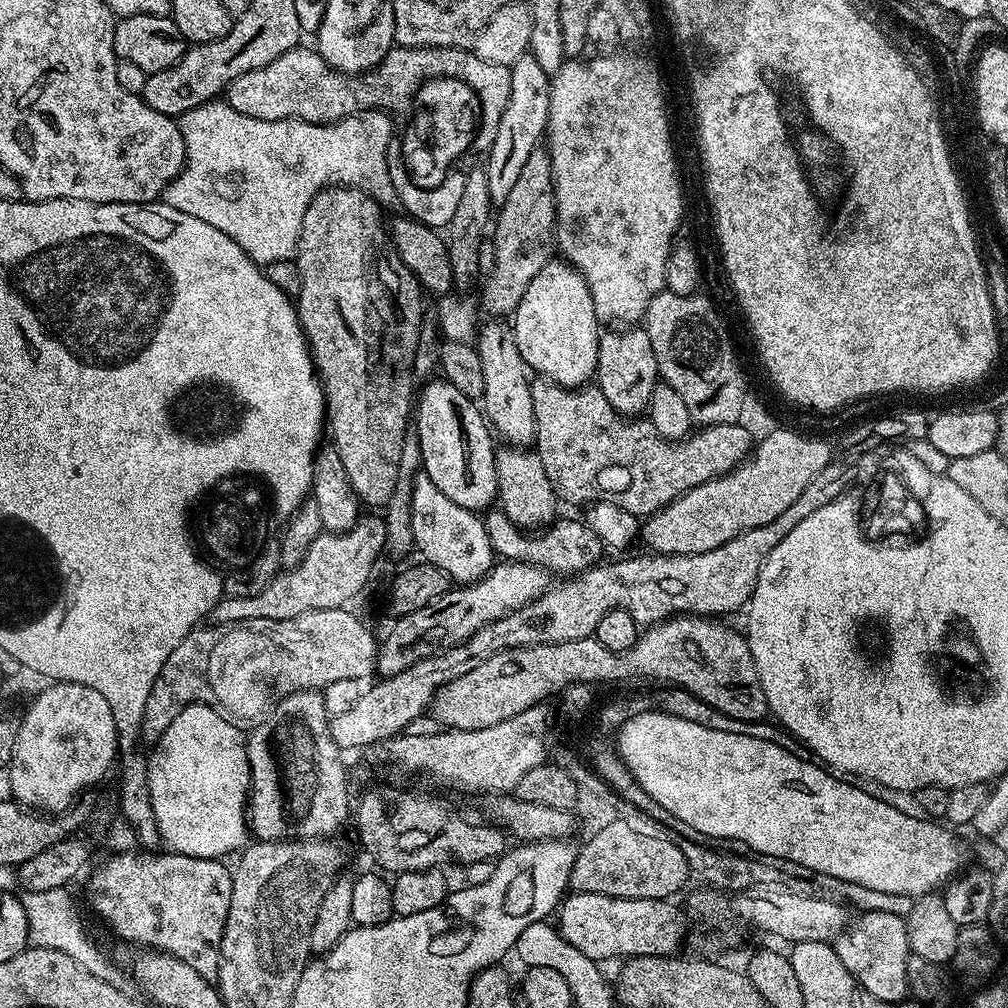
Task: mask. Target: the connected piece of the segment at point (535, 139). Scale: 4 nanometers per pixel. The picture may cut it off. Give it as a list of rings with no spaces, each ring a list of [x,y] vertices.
[[[526,51],[518,62],[510,65],[510,102],[506,102],[506,111],[502,122],[498,122],[498,135],[494,137],[494,146],[486,149],[488,161],[482,164],[486,174],[486,183],[490,186],[490,198],[493,205],[499,206],[513,189],[530,154],[541,143],[548,127],[550,114],[551,75],[542,70],[542,65]]]

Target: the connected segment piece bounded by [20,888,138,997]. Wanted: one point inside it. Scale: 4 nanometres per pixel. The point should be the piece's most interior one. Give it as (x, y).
(53, 922)

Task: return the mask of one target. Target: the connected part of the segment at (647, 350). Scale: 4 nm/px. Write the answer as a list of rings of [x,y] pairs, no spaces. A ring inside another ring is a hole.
[[[624,326],[619,330],[601,331],[594,384],[606,394],[606,402],[610,402],[616,412],[629,418],[639,417],[648,407],[659,374],[650,334],[643,327]]]

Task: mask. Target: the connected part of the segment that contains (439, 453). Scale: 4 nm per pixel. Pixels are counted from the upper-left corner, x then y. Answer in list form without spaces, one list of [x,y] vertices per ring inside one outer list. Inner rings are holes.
[[[443,378],[429,379],[421,388],[424,389],[421,392],[419,389],[414,404],[414,435],[421,446],[423,475],[428,476],[450,502],[473,510],[487,509],[487,504],[497,499],[496,448],[481,405],[466,398],[462,390]]]

